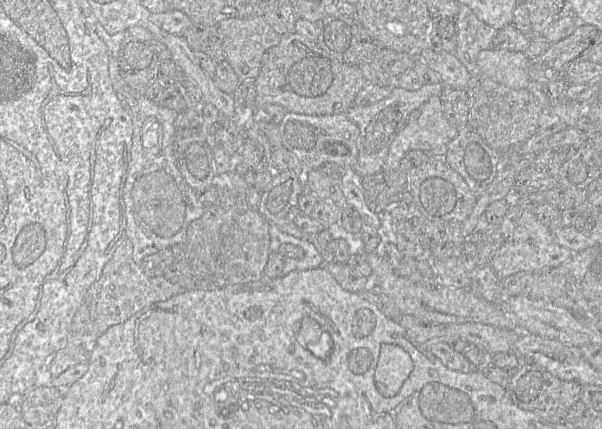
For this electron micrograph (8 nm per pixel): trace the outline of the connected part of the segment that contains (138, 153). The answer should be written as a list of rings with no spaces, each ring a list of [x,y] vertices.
[[[96,22],[93,25],[96,34],[108,49],[109,75],[113,89],[119,101],[129,113],[133,124],[129,168],[124,185],[124,201],[127,218],[126,238],[131,241],[133,246],[132,258],[139,265],[147,255],[170,248],[177,243],[184,244],[188,226],[203,215],[206,207],[197,199],[196,190],[187,184],[175,163],[173,137],[175,134],[175,120],[178,113],[164,105],[156,104],[145,93],[133,90],[120,75],[118,65],[119,48],[125,36],[131,35],[127,35],[127,32],[118,32],[110,35],[100,22]]]

